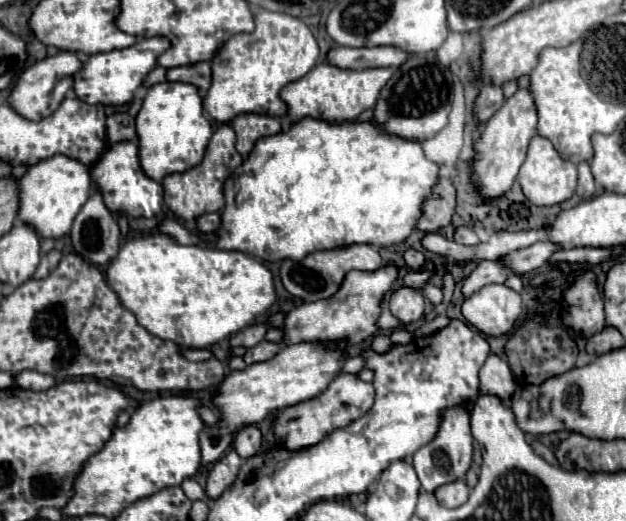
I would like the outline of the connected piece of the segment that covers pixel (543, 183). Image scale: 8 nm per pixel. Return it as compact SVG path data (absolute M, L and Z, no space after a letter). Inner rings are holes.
M535 135L529 143L527 159L519 169L519 183L523 187L523 193L531 205L557 205L565 199L569 199L575 193L577 187L577 167L571 161L561 159L561 155L555 151L553 143L541 135Z

